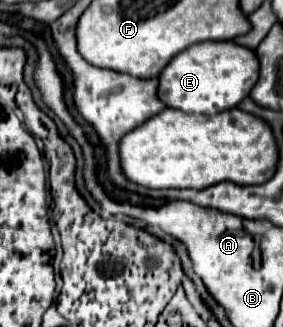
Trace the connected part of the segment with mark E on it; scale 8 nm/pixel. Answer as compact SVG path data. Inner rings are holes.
M205 42L187 48L173 58L165 72L159 76L159 98L169 108L185 112L217 114L235 108L243 98L249 96L253 84L257 84L259 60L249 48L241 48L235 42Z

